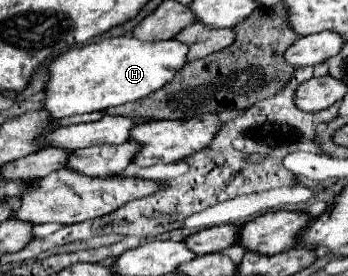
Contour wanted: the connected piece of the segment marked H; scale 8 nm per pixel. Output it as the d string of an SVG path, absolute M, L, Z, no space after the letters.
M131 35L101 39L83 47L69 49L49 63L49 81L45 85L43 109L53 119L103 111L107 107L137 101L165 83L187 63L189 45L175 39L169 41L139 41Z

